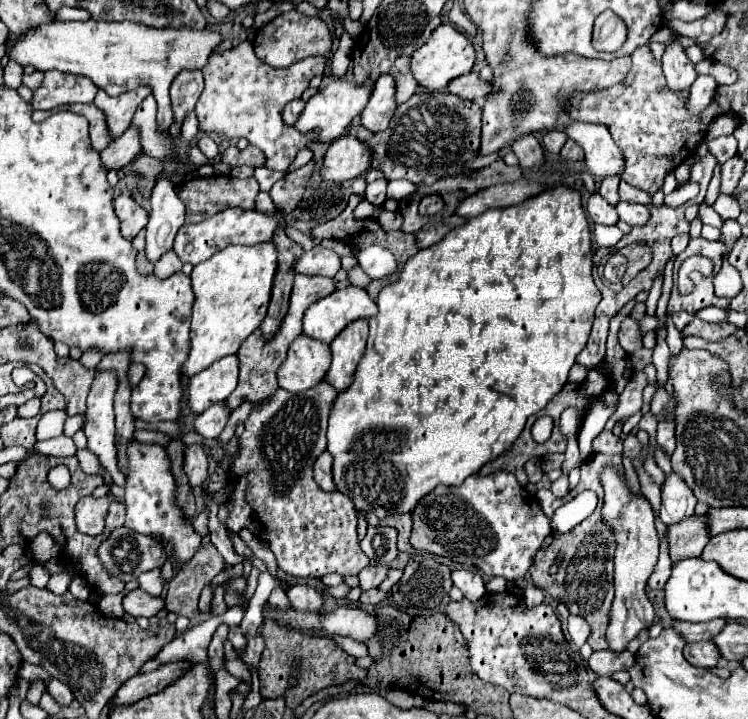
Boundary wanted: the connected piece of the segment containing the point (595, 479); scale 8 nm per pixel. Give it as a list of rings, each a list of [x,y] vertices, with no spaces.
[[[593,454],[583,466],[581,466],[581,482],[575,488],[575,492],[581,490],[595,490],[599,496],[599,504],[603,502],[603,490],[601,490],[601,470],[605,466],[623,466],[621,456],[605,456],[605,454]]]

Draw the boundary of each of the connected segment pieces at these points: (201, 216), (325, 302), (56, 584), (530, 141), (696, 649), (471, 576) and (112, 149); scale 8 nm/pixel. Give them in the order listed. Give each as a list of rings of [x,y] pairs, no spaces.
[[[209,176],[209,178],[193,178],[187,182],[181,182],[177,186],[177,194],[181,196],[181,200],[187,206],[187,216],[185,216],[185,224],[197,224],[229,206],[253,206],[255,196],[259,194],[259,182],[251,176],[245,180],[233,178],[233,176]]]
[[[349,286],[313,302],[303,316],[303,334],[331,344],[331,340],[353,320],[371,318],[377,314],[377,304],[365,288]]]
[[[59,572],[59,574],[53,574],[53,576],[51,576],[51,580],[49,580],[49,584],[47,584],[47,590],[51,590],[53,594],[63,594],[63,592],[67,590],[69,582],[71,582],[69,572]]]
[[[531,134],[515,140],[515,142],[513,142],[513,152],[517,154],[521,168],[525,168],[525,170],[529,170],[529,168],[539,168],[539,166],[545,164],[543,148],[541,148],[541,144],[537,142],[537,138],[531,136]]]
[[[713,642],[687,644],[683,650],[683,656],[687,658],[689,664],[699,666],[699,668],[711,668],[721,658],[721,654],[717,654],[717,646],[713,646]]]
[[[453,570],[453,584],[463,592],[463,596],[471,602],[477,602],[485,594],[485,584],[479,572],[475,570]]]
[[[129,126],[119,138],[115,138],[105,150],[101,150],[101,160],[107,170],[119,170],[133,162],[141,154],[141,134],[135,126]]]

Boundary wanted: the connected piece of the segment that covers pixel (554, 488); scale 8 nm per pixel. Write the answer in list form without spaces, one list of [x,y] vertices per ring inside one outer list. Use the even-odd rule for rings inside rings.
[[[562,474],[557,480],[552,482],[551,491],[557,498],[563,498],[568,494],[568,476]]]

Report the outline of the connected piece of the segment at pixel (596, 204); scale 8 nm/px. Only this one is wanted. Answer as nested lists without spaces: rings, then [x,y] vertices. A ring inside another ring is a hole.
[[[593,192],[587,200],[587,216],[591,218],[591,222],[595,224],[615,224],[619,220],[617,210],[613,206],[609,206],[609,202],[605,202],[605,198],[601,198],[601,194]]]

